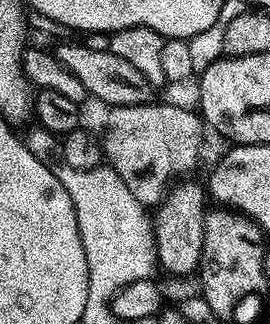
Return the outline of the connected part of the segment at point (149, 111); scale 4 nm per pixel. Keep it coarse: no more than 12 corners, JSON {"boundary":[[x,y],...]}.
{"boundary":[[118,106],[107,164],[141,207],[199,163],[191,108]]}

